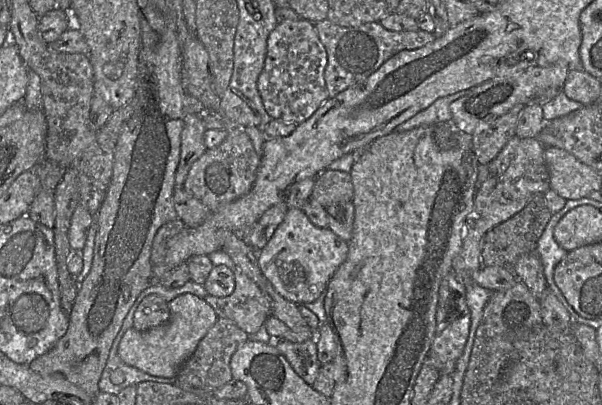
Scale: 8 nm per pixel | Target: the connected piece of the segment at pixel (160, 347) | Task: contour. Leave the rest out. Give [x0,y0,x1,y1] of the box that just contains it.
[118,293,218,379]

